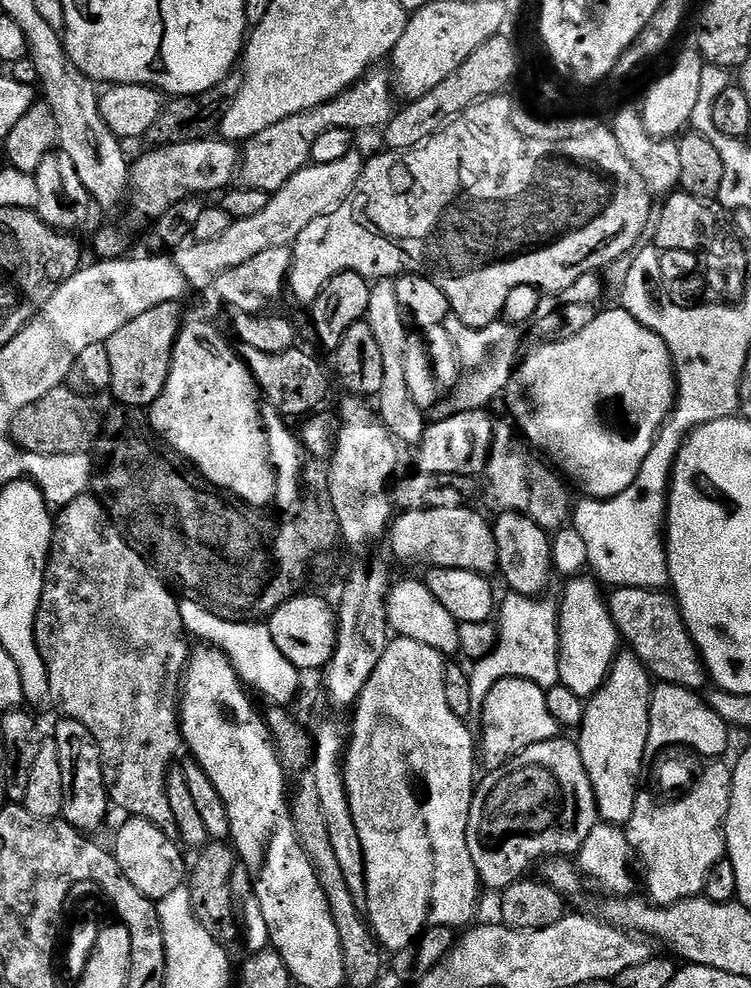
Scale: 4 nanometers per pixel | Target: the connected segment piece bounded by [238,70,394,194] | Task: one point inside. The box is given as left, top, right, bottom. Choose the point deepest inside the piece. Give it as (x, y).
(269, 160)

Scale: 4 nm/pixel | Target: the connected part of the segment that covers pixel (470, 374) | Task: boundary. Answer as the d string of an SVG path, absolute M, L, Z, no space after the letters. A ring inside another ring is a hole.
M449 315L442 327L456 343L456 354L460 357L460 381L443 402L436 405L434 412L443 418L454 412L479 412L487 409L491 400L501 399L513 372L518 367L516 355L520 352L521 329L515 324L497 322L490 326L471 328L457 316Z

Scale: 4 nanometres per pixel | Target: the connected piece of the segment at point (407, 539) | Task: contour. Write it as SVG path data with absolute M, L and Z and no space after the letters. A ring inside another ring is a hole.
M472 506L454 510L400 512L386 533L386 544L392 547L393 554L404 564L428 564L429 569L453 568L491 577L500 567L492 524L468 507Z

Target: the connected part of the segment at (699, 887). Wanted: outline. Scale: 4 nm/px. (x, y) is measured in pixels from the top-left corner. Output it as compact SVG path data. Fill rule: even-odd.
M724 762L709 763L701 771L696 782L684 792L682 802L675 804L675 806L670 806L667 802L650 806L640 795L636 797L636 809L632 815L632 820L626 825L626 831L635 855L639 859L640 856L644 859L644 868L648 871L647 899L657 906L677 904L683 900L689 900L692 896L701 895L710 870L714 870L714 866L720 860L725 859L724 819L728 817L730 810L732 768L720 763Z

